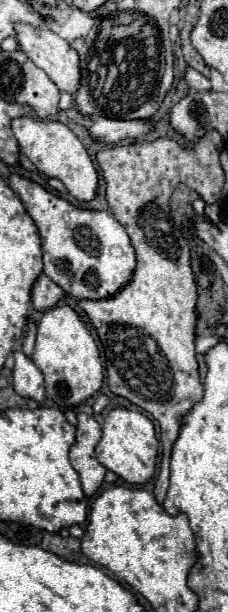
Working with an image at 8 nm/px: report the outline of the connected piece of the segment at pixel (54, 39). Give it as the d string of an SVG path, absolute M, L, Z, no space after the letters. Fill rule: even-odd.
M16 24L16 40L18 48L38 68L42 68L60 90L70 94L78 90L78 52L72 50L66 40L52 30L34 28L28 24Z

